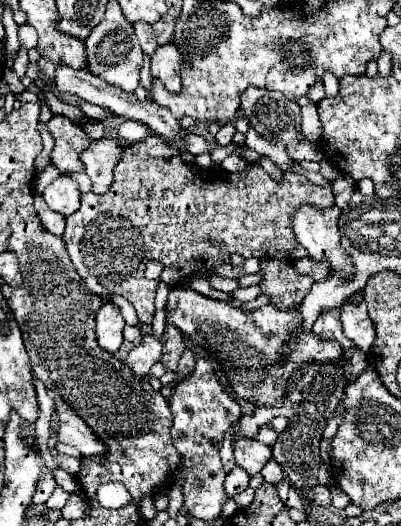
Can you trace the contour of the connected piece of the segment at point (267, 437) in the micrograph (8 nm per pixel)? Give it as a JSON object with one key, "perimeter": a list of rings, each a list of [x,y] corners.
{"perimeter":[[[263,424],[263,426],[259,426],[259,432],[257,432],[257,440],[259,442],[263,442],[263,444],[267,444],[267,446],[273,446],[275,444],[275,440],[277,440],[277,432],[275,432],[275,428],[271,428],[269,424]]]}

